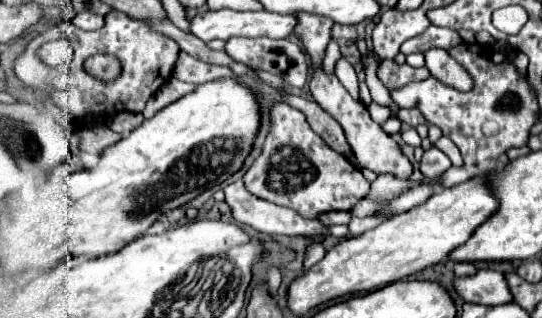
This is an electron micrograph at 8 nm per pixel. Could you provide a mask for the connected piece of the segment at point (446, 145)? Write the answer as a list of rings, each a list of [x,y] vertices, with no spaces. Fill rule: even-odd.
[[[439,138],[437,140],[437,144],[435,144],[439,150],[443,150],[449,158],[451,158],[451,162],[453,162],[453,166],[463,166],[463,158],[461,158],[461,154],[459,154],[459,148],[449,140],[449,138]]]

